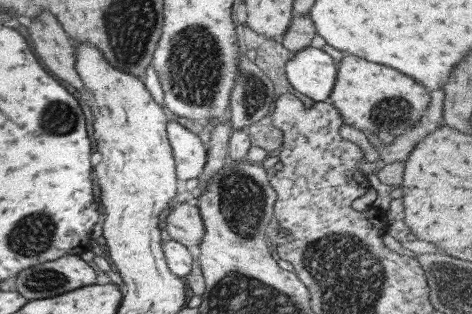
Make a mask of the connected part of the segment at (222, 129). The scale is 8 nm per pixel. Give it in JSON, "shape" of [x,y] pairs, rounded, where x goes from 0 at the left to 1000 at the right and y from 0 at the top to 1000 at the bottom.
{"shape":[[[470,379],[453,398],[445,417],[441,468],[436,468],[436,513],[428,545],[417,557],[422,576],[417,596],[407,608],[409,627],[419,627],[439,592],[439,576],[472,529],[481,513],[481,449],[489,427],[489,389]]]}

